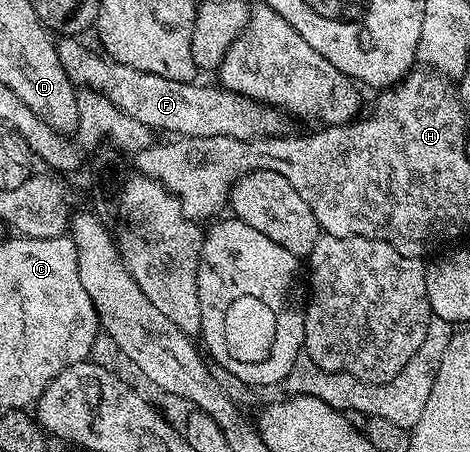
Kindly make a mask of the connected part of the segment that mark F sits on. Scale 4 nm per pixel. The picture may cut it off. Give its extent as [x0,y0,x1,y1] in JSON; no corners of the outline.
[57,36,286,142]

